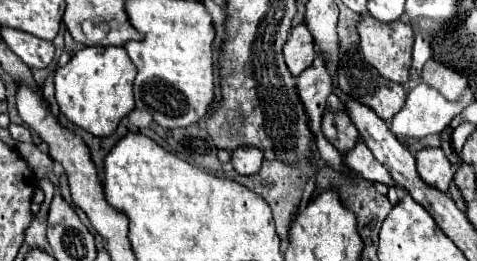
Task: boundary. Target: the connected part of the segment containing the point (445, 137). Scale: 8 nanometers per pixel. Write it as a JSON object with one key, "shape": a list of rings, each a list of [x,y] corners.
{"shape":[[[446,127],[446,129],[442,131],[442,135],[440,135],[440,137],[442,137],[442,145],[440,145],[440,147],[444,149],[444,153],[446,153],[446,157],[452,161],[452,165],[456,165],[456,159],[458,159],[458,157],[456,157],[456,153],[454,153],[452,145],[450,145],[450,133],[452,133],[450,127]]]}

